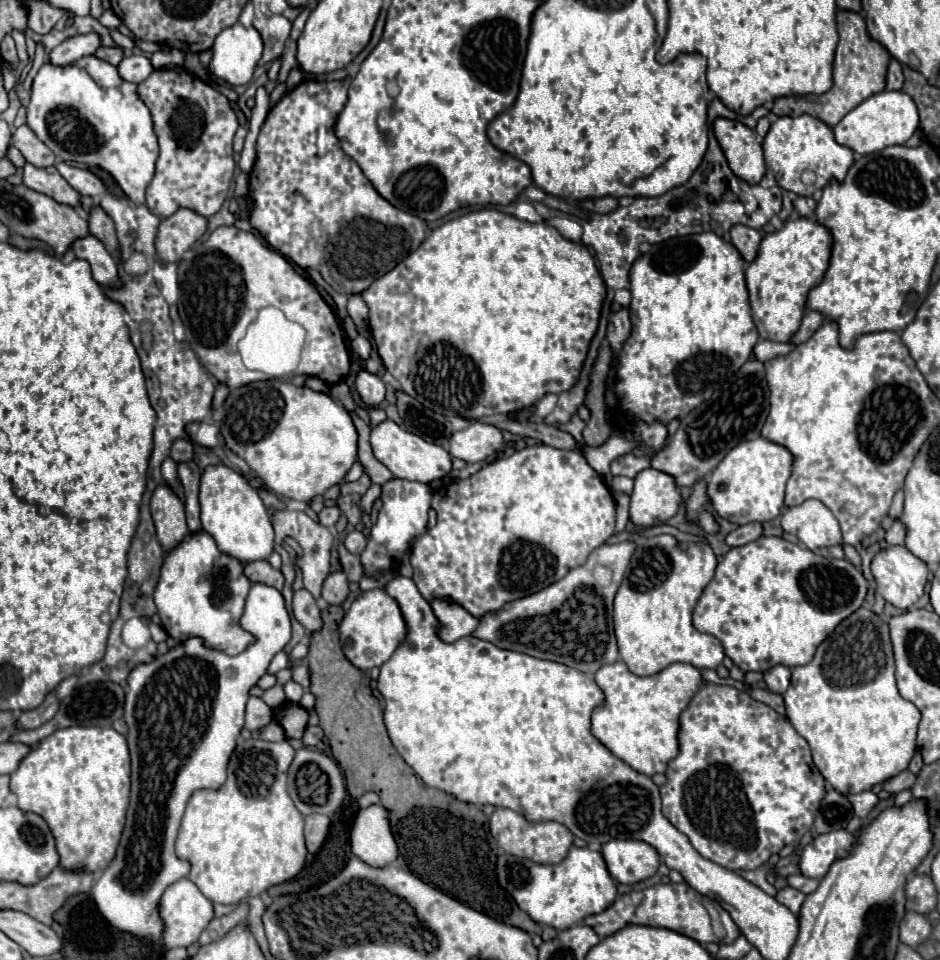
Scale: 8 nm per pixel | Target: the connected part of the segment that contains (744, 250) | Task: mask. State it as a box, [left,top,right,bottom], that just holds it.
[730,224,760,262]

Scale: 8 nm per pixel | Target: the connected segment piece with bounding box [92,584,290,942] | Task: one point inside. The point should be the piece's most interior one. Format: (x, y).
(185, 709)

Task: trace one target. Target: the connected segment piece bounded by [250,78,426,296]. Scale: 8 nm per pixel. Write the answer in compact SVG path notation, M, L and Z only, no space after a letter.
M350 78L344 80L330 80L330 82L318 82L318 80L302 80L296 88L292 88L290 92L286 92L268 112L262 128L260 128L260 138L258 138L258 158L256 164L250 172L250 198L254 200L254 208L250 214L250 226L254 230L260 232L260 236L274 248L278 250L282 256L286 256L290 262L298 264L300 268L314 268L322 274L322 278L336 290L342 294L342 290L350 296L350 294L360 294L364 292L376 278L384 276L388 270L392 270L392 266L400 264L412 250L416 250L420 246L420 242L426 236L426 222L402 212L398 208L394 208L388 200L384 200L374 188L372 184L366 180L366 176L362 174L360 166L348 156L344 154L344 150L338 144L338 138L334 136L334 122L338 118L338 114L342 112L346 100L348 100L348 88L350 88Z

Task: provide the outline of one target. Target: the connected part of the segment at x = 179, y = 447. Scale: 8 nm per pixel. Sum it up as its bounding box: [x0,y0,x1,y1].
[170,440,194,464]

